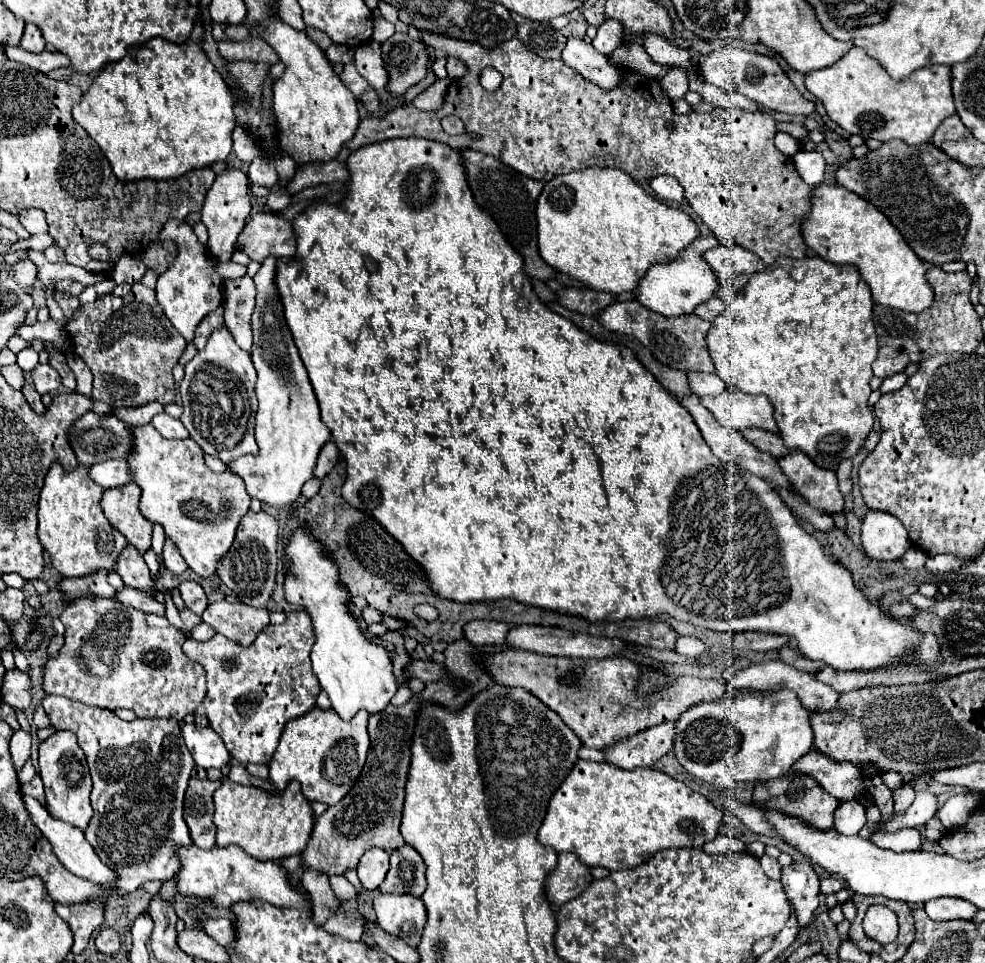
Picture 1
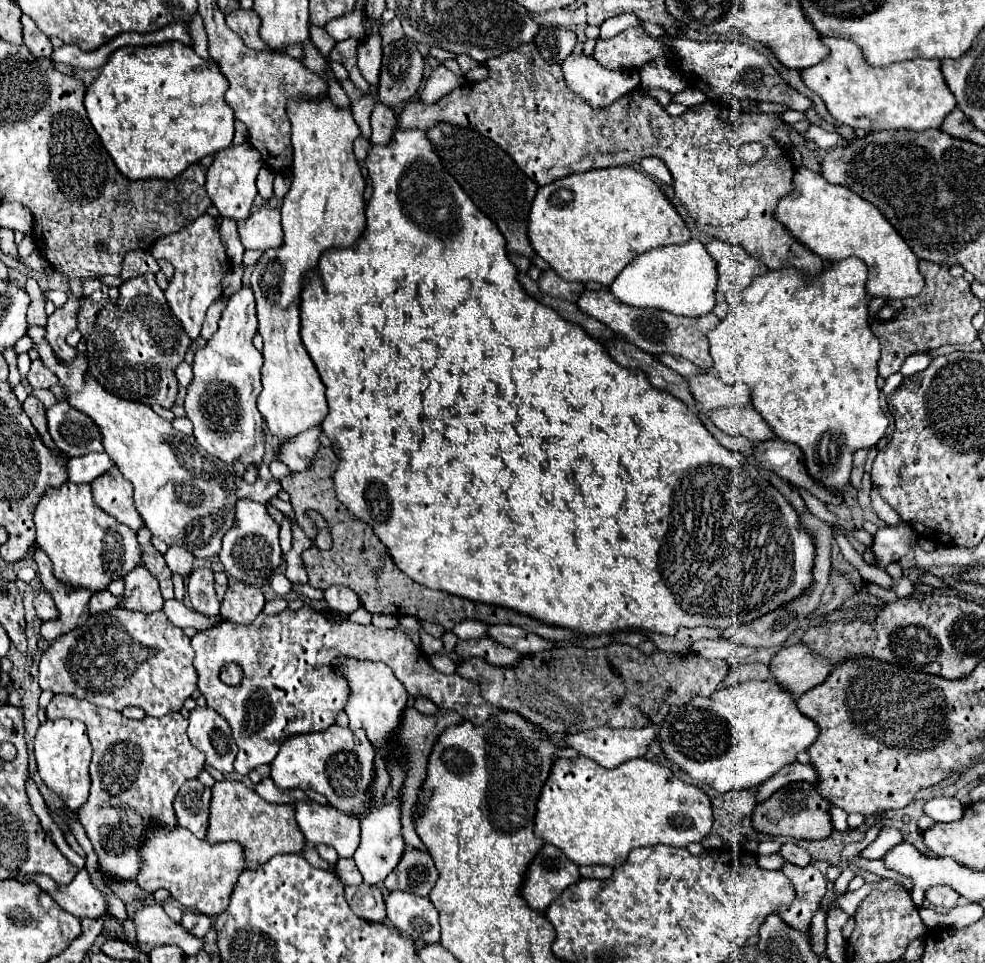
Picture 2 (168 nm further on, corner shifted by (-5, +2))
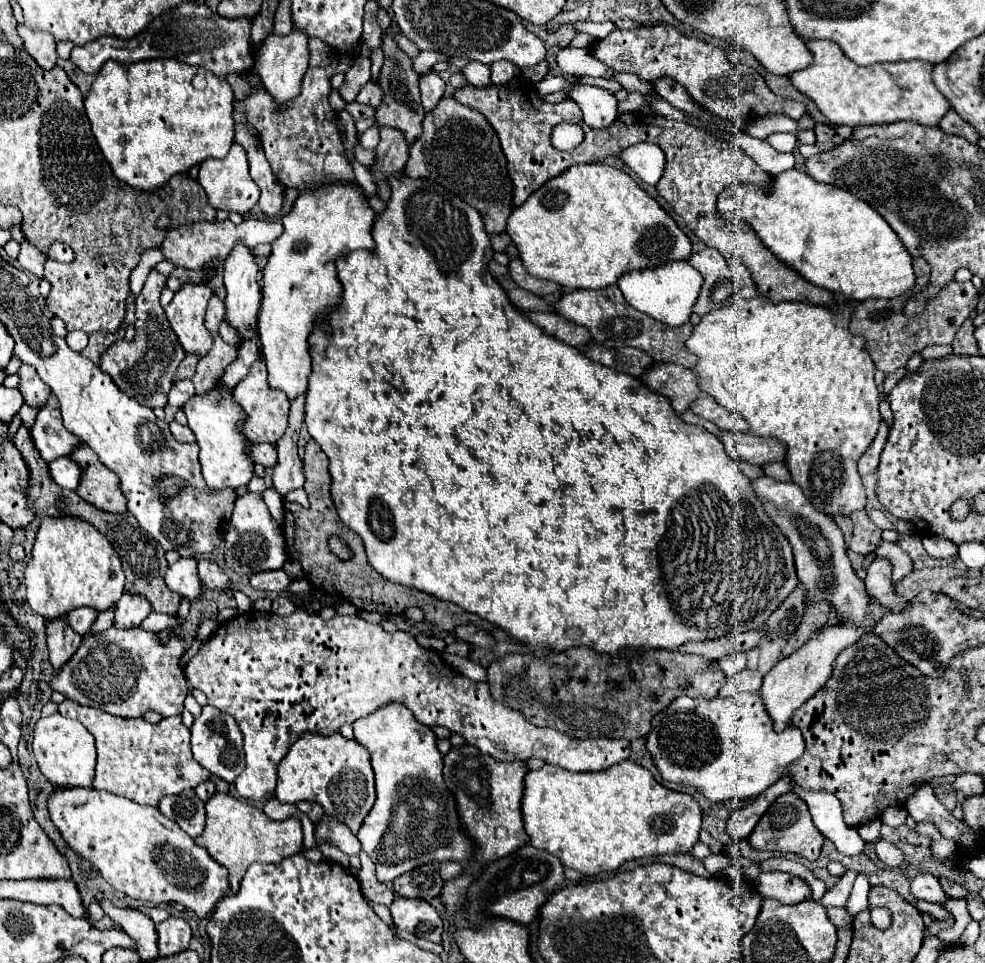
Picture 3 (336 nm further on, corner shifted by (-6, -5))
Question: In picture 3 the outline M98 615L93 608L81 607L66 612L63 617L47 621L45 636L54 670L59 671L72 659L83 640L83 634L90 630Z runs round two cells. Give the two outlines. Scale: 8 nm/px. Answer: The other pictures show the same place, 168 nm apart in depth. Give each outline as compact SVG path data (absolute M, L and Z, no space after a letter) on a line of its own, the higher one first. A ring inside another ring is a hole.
M81 607L66 612L63 618L67 619L68 625L72 627L74 632L83 635L90 630L98 615L98 611L93 608Z
M63 617L47 621L45 633L50 664L54 670L59 671L77 652L83 635L74 632Z

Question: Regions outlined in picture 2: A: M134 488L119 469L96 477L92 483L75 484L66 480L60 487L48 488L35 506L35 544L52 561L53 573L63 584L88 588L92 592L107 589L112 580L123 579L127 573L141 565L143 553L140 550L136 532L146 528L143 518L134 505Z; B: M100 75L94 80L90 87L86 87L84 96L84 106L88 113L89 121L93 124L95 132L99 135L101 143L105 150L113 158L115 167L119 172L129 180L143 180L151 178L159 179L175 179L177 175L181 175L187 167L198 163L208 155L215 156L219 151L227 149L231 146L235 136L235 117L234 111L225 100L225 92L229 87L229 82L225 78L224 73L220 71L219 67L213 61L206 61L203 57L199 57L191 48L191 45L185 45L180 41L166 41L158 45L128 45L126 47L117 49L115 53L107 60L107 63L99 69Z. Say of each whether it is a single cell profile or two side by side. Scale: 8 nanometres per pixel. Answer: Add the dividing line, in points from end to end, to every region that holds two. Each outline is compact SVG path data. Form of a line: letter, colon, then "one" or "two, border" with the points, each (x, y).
A: two, border (90, 484), (91, 496), (94, 502), (104, 512), (123, 522), (135, 532)
B: one

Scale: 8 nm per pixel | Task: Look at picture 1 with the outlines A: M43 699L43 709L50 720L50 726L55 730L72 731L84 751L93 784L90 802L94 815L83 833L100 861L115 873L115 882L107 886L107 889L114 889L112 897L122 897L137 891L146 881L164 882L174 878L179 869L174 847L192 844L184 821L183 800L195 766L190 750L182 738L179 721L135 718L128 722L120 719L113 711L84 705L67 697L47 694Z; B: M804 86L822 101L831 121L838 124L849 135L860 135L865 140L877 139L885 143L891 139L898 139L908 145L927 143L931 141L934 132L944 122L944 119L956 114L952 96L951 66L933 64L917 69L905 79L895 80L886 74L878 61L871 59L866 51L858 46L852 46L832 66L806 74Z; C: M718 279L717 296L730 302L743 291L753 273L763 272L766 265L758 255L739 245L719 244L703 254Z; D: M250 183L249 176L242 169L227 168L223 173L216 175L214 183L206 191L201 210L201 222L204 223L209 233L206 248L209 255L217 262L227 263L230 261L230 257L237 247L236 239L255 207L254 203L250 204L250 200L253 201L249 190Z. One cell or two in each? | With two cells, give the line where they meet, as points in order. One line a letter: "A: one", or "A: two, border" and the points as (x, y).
A: one
B: one
C: one
D: one

